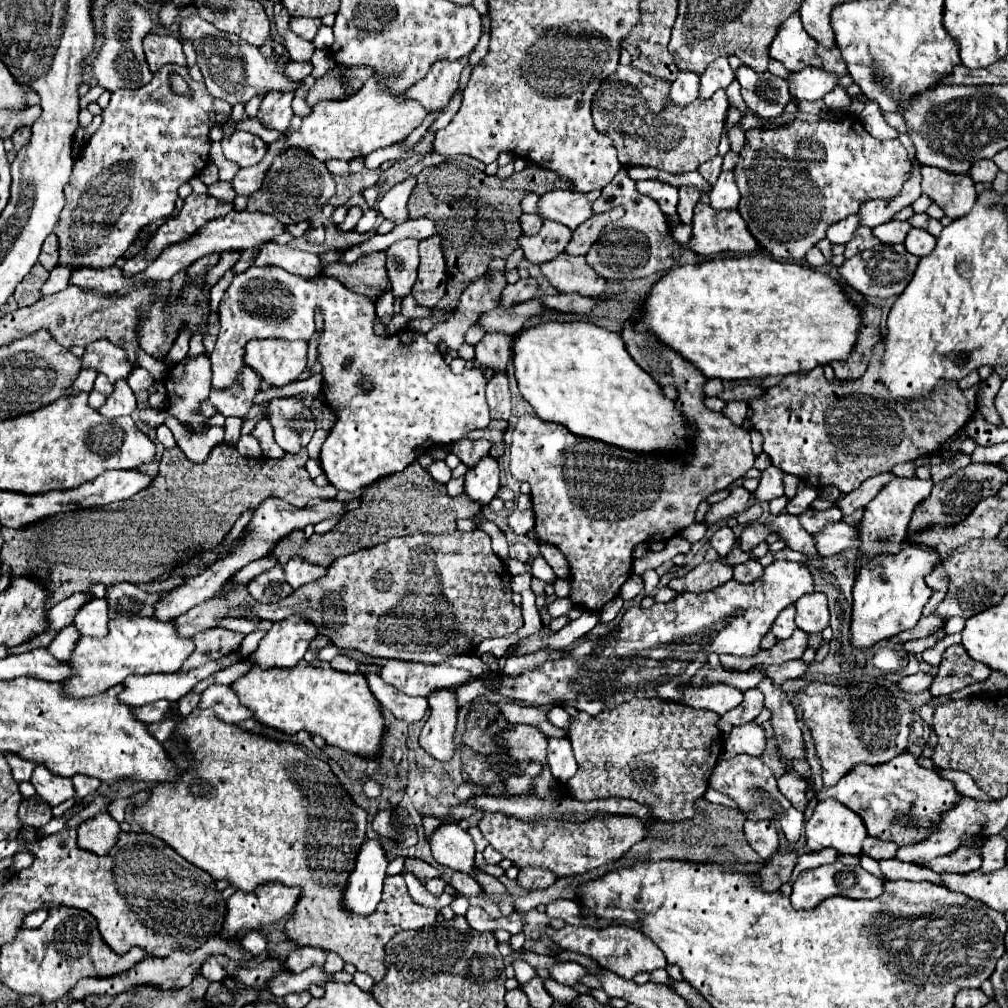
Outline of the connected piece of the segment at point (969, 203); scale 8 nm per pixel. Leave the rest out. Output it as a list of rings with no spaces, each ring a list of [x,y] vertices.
[[[923,166],[921,176],[923,194],[939,204],[945,210],[945,216],[955,220],[959,216],[965,216],[973,208],[977,200],[977,190],[971,176],[951,174],[933,166]]]

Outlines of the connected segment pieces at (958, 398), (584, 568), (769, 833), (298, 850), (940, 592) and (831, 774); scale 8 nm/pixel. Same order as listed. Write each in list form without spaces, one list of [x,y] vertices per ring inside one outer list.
[[[881,338],[871,354],[871,362],[867,372],[857,380],[827,380],[823,374],[823,366],[817,366],[805,374],[789,374],[777,386],[765,390],[761,398],[749,402],[753,408],[753,426],[763,434],[765,444],[763,452],[769,454],[771,464],[781,468],[787,474],[799,476],[805,484],[811,486],[835,486],[841,492],[851,492],[861,482],[871,476],[889,472],[899,462],[909,462],[919,456],[931,454],[939,450],[957,430],[961,430],[969,418],[977,410],[977,392],[981,382],[961,390],[957,382],[941,380],[935,390],[931,390],[925,398],[899,402],[889,396],[889,388],[879,380],[879,368],[885,352],[885,340]]]
[[[625,322],[621,338],[625,342],[625,350],[629,356],[655,378],[661,386],[675,386],[679,396],[675,400],[675,408],[683,414],[687,424],[691,424],[693,438],[689,458],[667,458],[667,454],[643,454],[631,452],[625,448],[609,446],[593,438],[581,438],[571,434],[561,424],[545,422],[537,416],[521,416],[513,436],[511,436],[511,464],[509,470],[515,480],[531,484],[531,502],[535,510],[535,540],[539,544],[557,546],[571,564],[571,598],[577,606],[583,606],[591,612],[599,612],[605,602],[619,594],[619,588],[631,574],[633,548],[639,542],[667,542],[683,528],[695,522],[695,510],[701,500],[711,496],[713,492],[729,488],[735,480],[743,478],[749,468],[753,468],[755,454],[751,450],[751,436],[745,428],[735,426],[723,414],[709,410],[703,400],[703,386],[707,378],[679,354],[671,352],[671,348],[659,344],[651,334],[635,332],[631,322]]]
[[[745,822],[745,838],[749,846],[761,856],[769,858],[779,848],[779,834],[771,822]]]
[[[193,710],[191,716],[179,722],[175,736],[187,740],[189,750],[195,754],[191,770],[187,770],[179,782],[161,782],[153,786],[147,804],[135,808],[139,826],[171,844],[185,860],[211,874],[213,880],[227,880],[229,886],[237,890],[253,892],[257,886],[269,882],[303,886],[303,890],[307,886],[307,896],[297,900],[297,906],[285,924],[287,938],[297,946],[311,944],[337,952],[345,962],[353,964],[359,972],[367,972],[375,982],[383,980],[385,944],[399,930],[431,926],[437,918],[437,910],[417,904],[409,896],[399,874],[385,878],[383,898],[371,916],[359,916],[339,908],[339,888],[347,888],[361,840],[365,840],[367,812],[353,802],[329,764],[309,756],[291,742],[275,742],[219,722],[211,710]]]
[[[941,566],[935,568],[927,576],[927,584],[933,588],[933,596],[931,596],[931,604],[927,604],[925,610],[923,610],[923,616],[929,616],[933,612],[933,608],[937,606],[937,602],[941,602],[941,598],[945,598],[945,592],[947,592],[947,574],[945,574],[945,570]]]
[[[809,682],[803,692],[795,694],[793,706],[801,710],[803,724],[811,730],[825,786],[839,782],[853,764],[863,762],[875,766],[903,754],[915,712],[903,696],[893,696],[887,688],[869,682],[859,682],[855,686]]]

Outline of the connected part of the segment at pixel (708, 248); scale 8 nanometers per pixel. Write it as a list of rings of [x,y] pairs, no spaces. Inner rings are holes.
[[[633,166],[629,168],[629,178],[633,180],[659,180],[665,184],[671,184],[677,188],[681,186],[699,186],[701,188],[701,200],[695,204],[695,216],[693,216],[693,238],[689,242],[689,248],[695,250],[697,254],[717,254],[717,252],[759,252],[761,244],[753,238],[749,232],[745,220],[737,210],[715,210],[709,204],[709,190],[711,184],[699,174],[699,172],[687,172],[687,174],[667,174],[663,170],[655,170],[649,166]]]

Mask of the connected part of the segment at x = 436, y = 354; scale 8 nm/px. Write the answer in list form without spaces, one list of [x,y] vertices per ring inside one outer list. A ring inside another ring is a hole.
[[[263,266],[263,268],[247,268],[245,272],[241,274],[235,274],[233,276],[233,282],[231,286],[225,290],[225,296],[221,300],[221,306],[219,306],[219,312],[221,312],[221,332],[219,332],[219,338],[217,338],[217,344],[215,344],[215,350],[213,350],[213,382],[211,382],[211,390],[215,392],[223,392],[223,390],[229,390],[241,370],[245,368],[245,346],[249,340],[265,340],[265,338],[283,338],[283,340],[305,340],[305,342],[311,342],[315,336],[319,336],[319,344],[317,344],[317,362],[321,364],[321,376],[323,376],[323,382],[321,382],[321,394],[323,394],[323,402],[325,406],[335,414],[335,424],[321,448],[321,456],[319,456],[319,462],[321,462],[321,468],[327,476],[327,480],[337,488],[337,490],[357,490],[361,486],[367,486],[387,474],[395,474],[395,472],[401,472],[403,468],[407,468],[411,462],[415,462],[419,456],[423,456],[431,446],[439,446],[439,444],[449,444],[449,442],[455,442],[459,440],[463,434],[471,432],[471,430],[477,430],[477,428],[487,428],[489,422],[491,422],[491,416],[489,416],[489,406],[485,402],[485,376],[483,376],[483,370],[481,368],[471,368],[471,370],[463,370],[461,374],[453,374],[451,368],[445,364],[443,360],[443,354],[439,352],[439,348],[435,344],[431,344],[425,334],[421,332],[415,332],[415,330],[401,330],[393,336],[379,336],[375,334],[373,326],[375,326],[375,302],[369,298],[369,296],[361,296],[361,294],[355,294],[353,290],[349,290],[347,286],[343,286],[337,278],[331,278],[331,276],[323,276],[323,274],[317,274],[315,278],[305,278],[305,276],[297,276],[297,274],[289,274],[287,270],[279,268],[279,266]],[[321,310],[323,314],[323,328],[317,330],[317,324],[315,324],[315,312]],[[363,378],[371,382],[371,388],[363,388]]]

